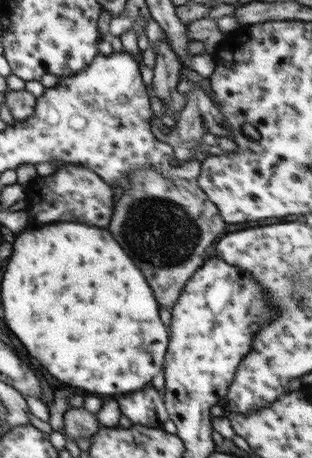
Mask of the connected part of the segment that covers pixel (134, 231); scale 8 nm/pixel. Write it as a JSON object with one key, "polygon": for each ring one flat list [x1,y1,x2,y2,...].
{"polygon":[[144,167,130,173,128,178,130,191,115,201,110,231,146,275,156,301,170,309,186,281,202,267,206,249,220,237,226,222,197,182,180,177,166,179,156,169]]}

